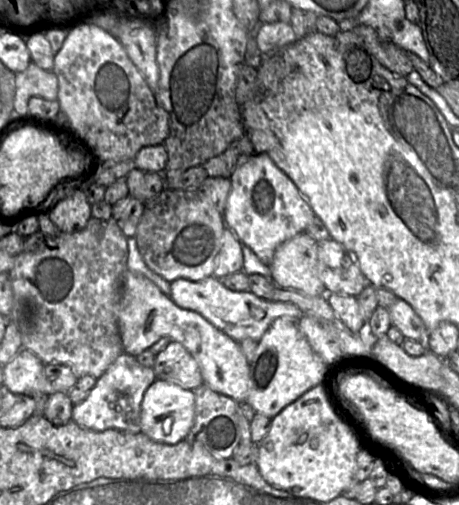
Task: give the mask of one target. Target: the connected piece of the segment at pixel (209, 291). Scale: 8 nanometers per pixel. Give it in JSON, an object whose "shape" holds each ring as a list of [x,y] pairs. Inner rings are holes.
{"shape":[[[214,276],[200,281],[178,279],[171,283],[171,299],[180,308],[194,311],[237,342],[244,339],[260,341],[274,321],[281,317],[299,320],[302,311],[290,303],[261,299],[252,292],[234,292]]]}

